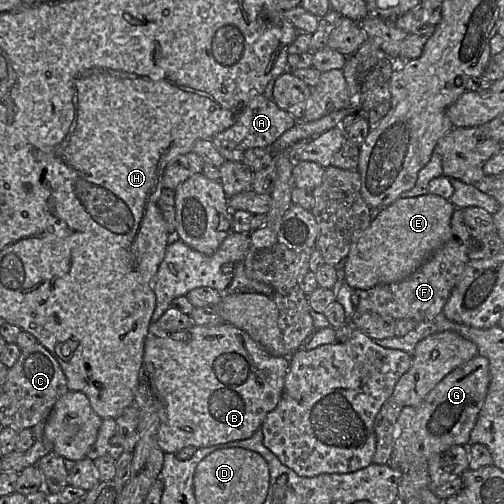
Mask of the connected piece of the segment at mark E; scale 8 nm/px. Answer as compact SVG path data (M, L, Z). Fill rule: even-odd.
M430 192L399 198L382 208L346 257L344 279L348 285L367 290L409 277L451 238L451 217L455 208L449 199Z

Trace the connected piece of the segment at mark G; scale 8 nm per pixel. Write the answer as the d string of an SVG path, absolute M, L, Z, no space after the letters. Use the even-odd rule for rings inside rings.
M481 355L447 374L416 406L403 407L388 464L402 472L398 501L405 502L429 484L428 460L453 445L466 445L484 404L490 383L489 360Z

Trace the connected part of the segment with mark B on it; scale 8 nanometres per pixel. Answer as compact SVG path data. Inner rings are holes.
M222 323L215 326L194 325L188 331L189 338L186 340L175 340L170 338L169 335L164 337L149 335L144 344L142 382L148 386L159 416L157 444L164 453L176 454L189 446L198 449L250 438L256 430L261 428L267 414L278 405L283 393L285 376L290 367L290 359L288 357L270 355L245 331L231 324Z

